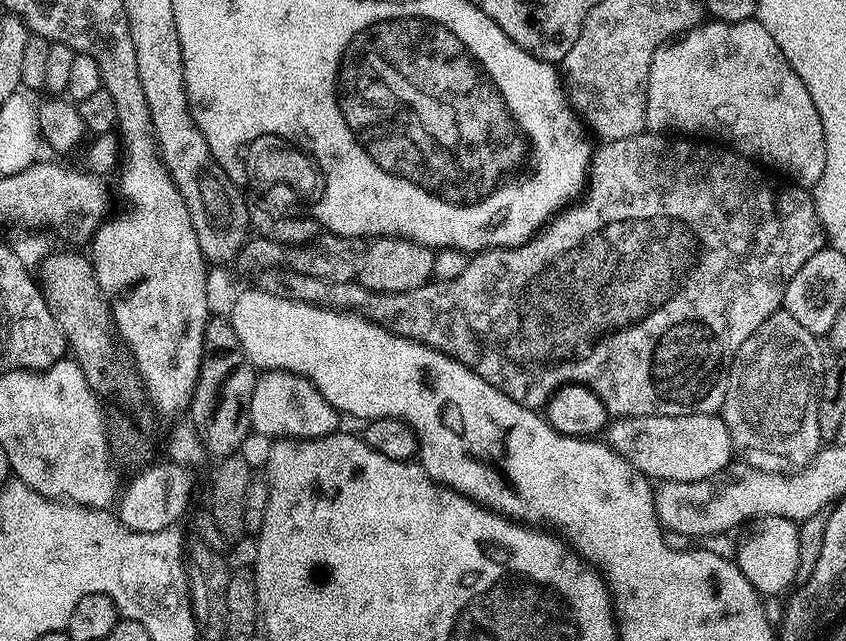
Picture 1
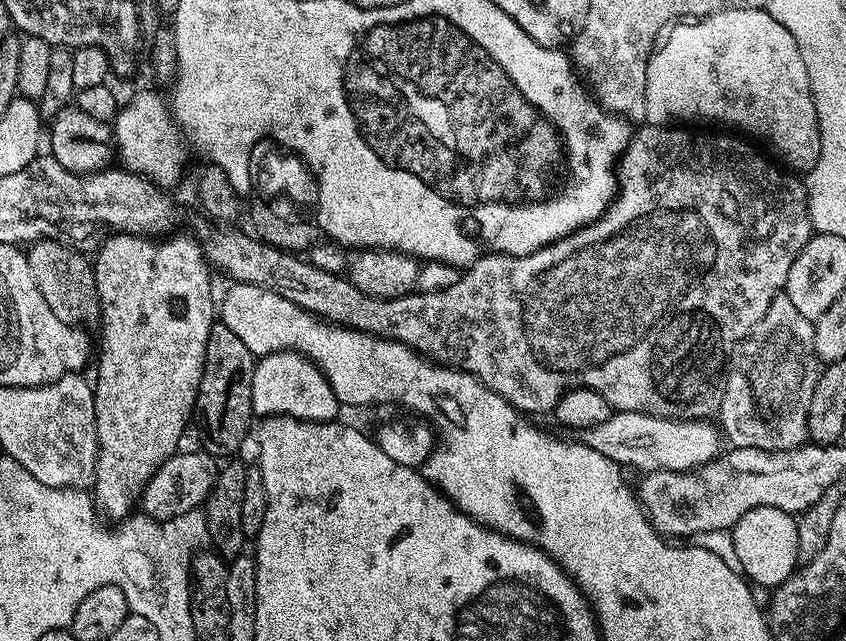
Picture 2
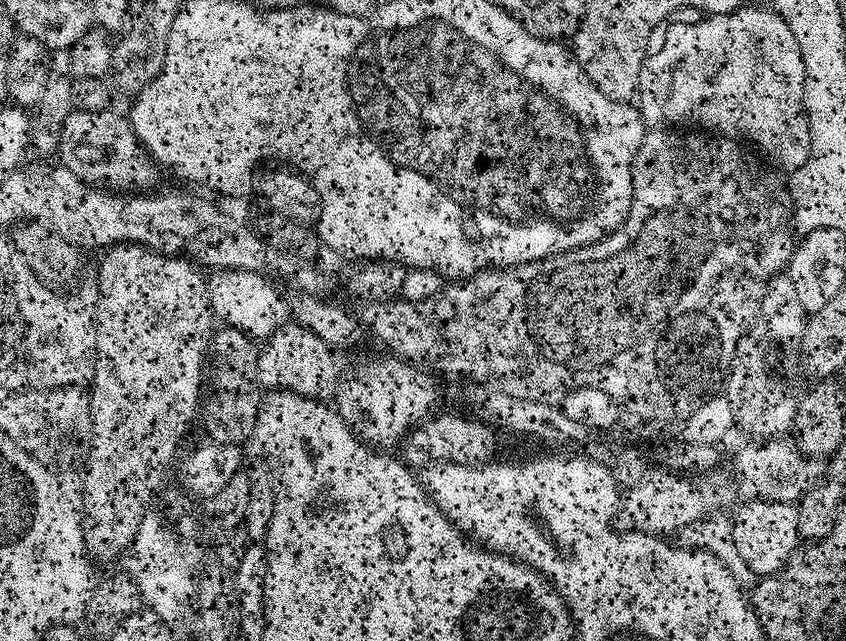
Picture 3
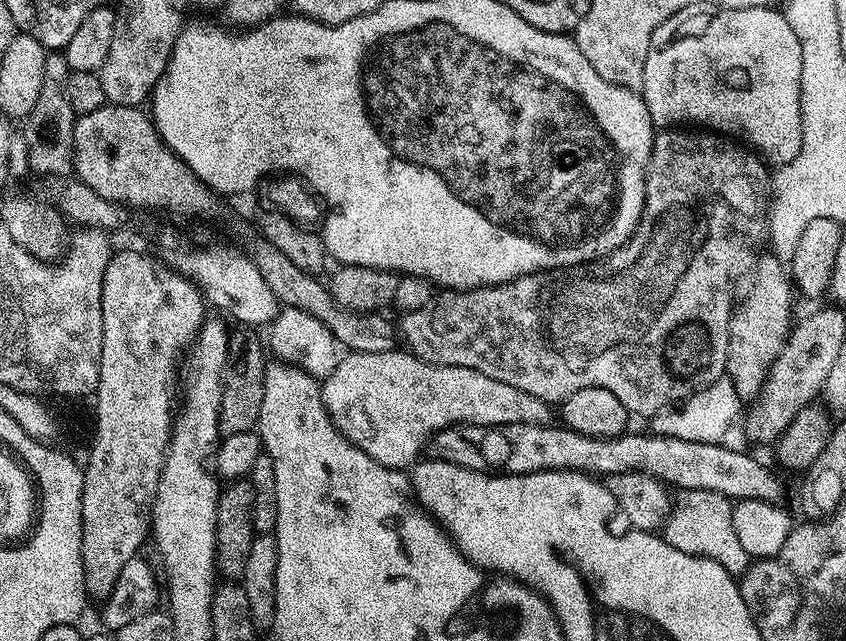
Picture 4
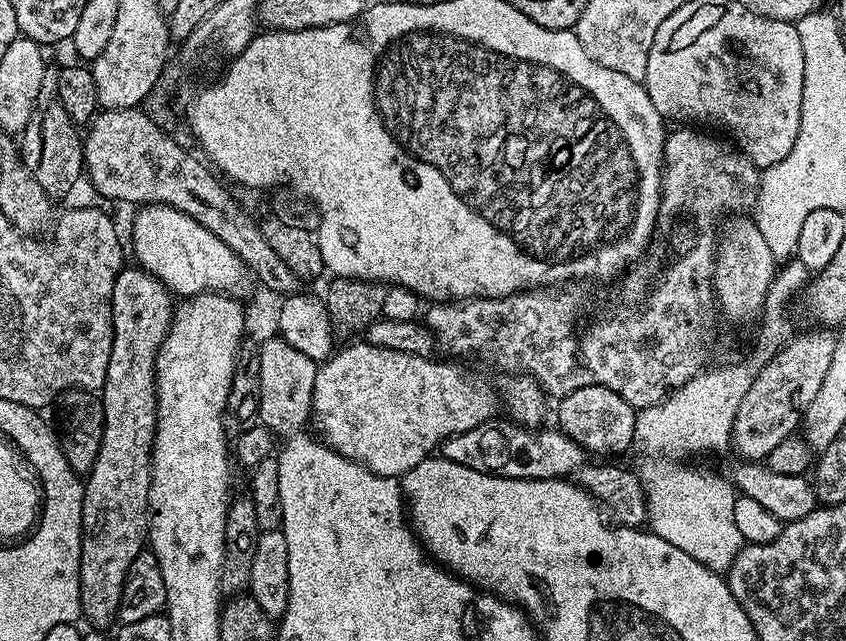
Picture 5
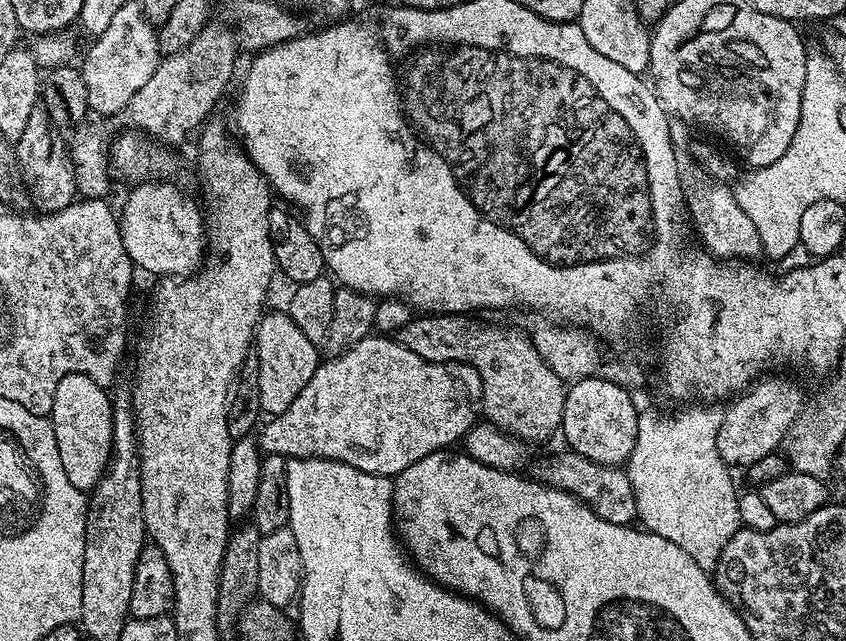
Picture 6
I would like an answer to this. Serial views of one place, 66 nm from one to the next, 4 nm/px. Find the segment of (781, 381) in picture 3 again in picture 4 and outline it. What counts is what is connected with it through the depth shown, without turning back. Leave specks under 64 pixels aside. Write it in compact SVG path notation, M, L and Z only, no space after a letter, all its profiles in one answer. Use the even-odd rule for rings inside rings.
M764 254L756 261L752 280L752 293L744 301L735 305L732 313L732 325L730 326L730 346L728 347L728 366L726 376L732 380L737 388L741 401L752 402L760 395L763 389L768 371L784 350L785 341L794 327L794 315L792 316L792 292L794 296L794 284L790 279L787 267L771 254Z

